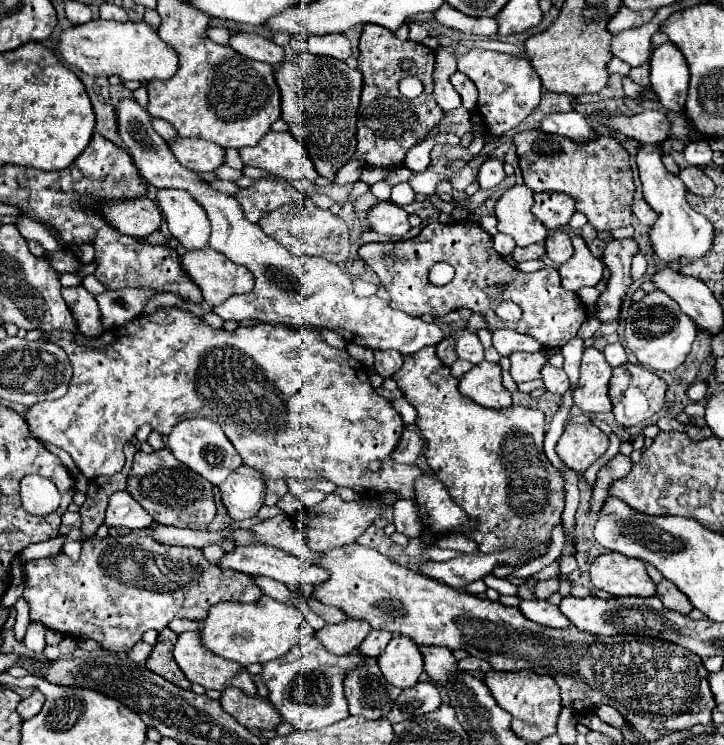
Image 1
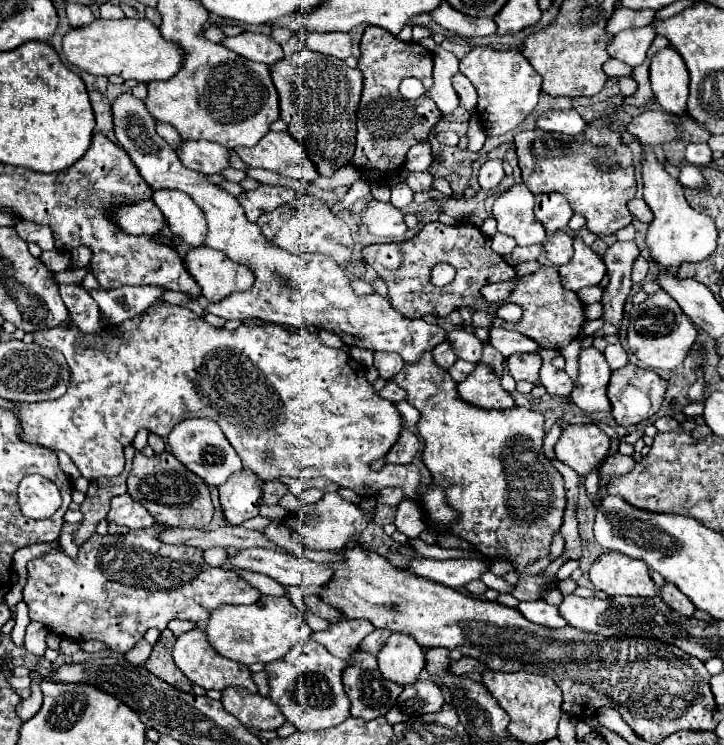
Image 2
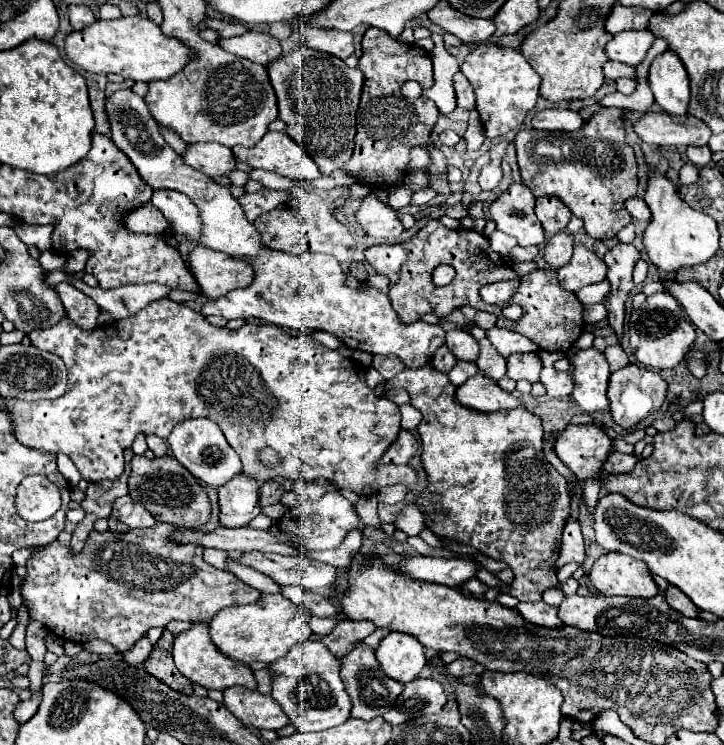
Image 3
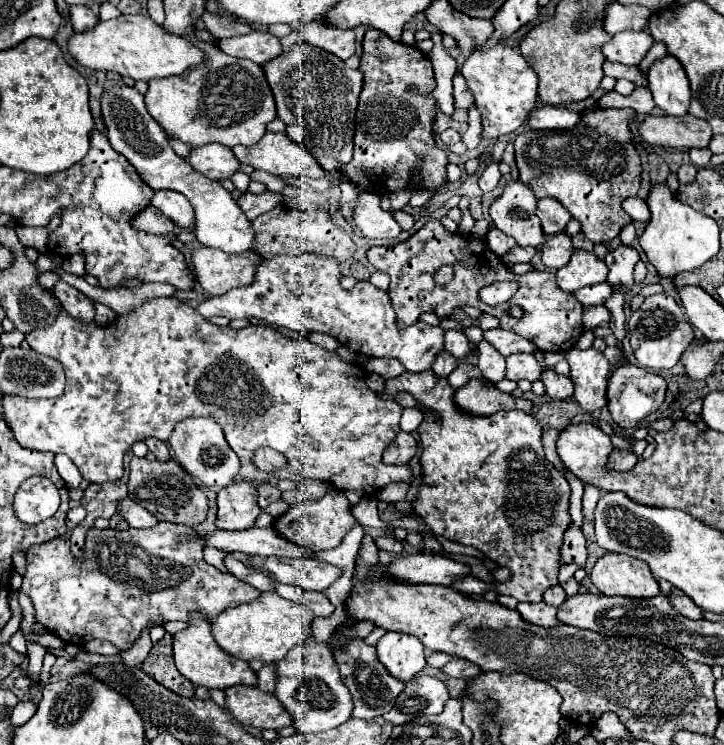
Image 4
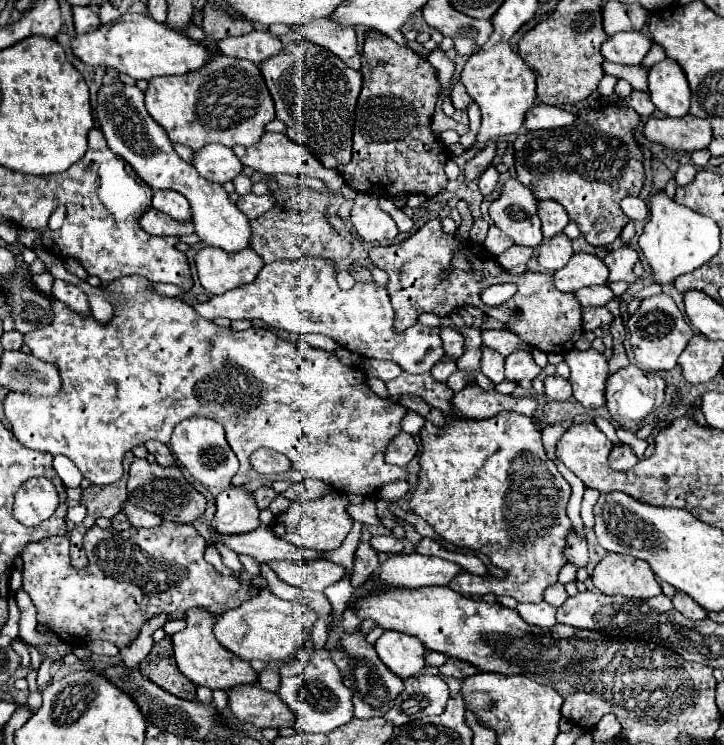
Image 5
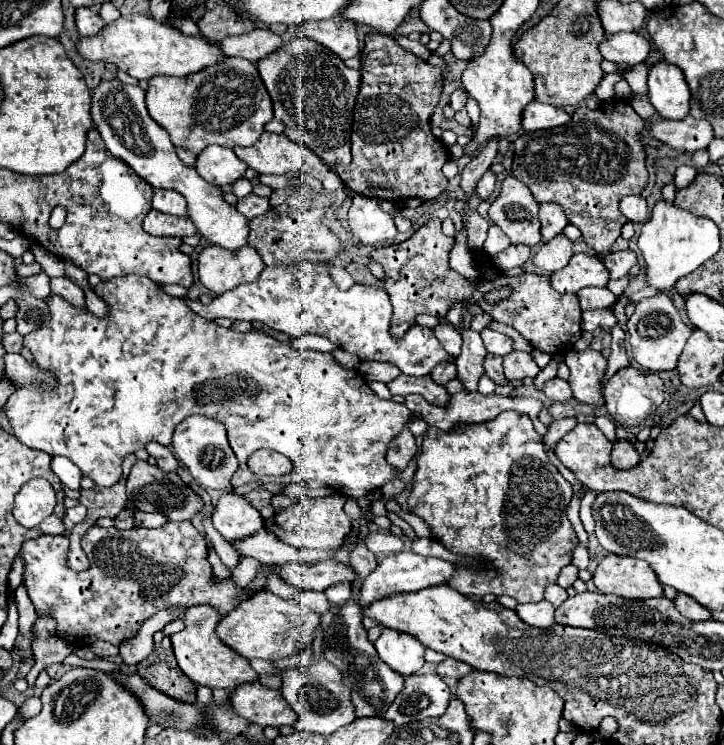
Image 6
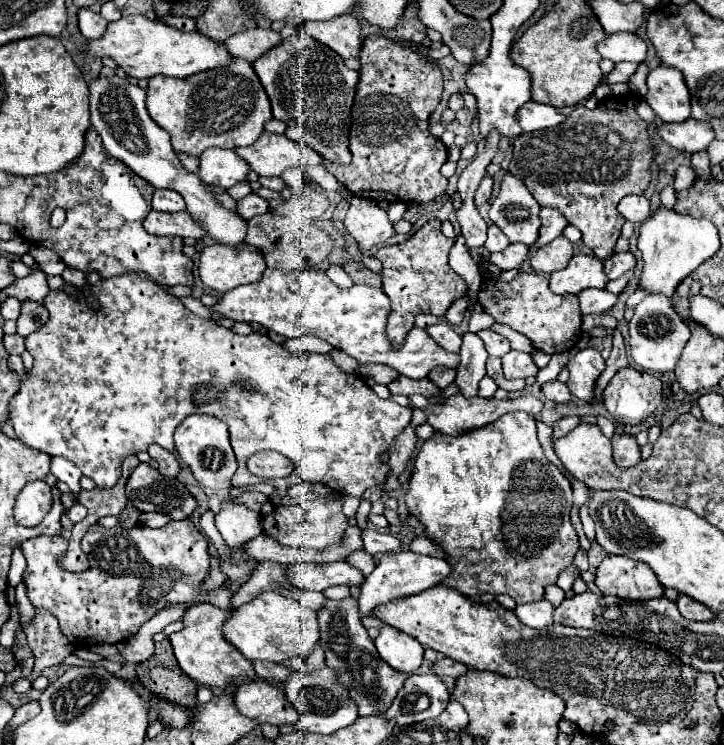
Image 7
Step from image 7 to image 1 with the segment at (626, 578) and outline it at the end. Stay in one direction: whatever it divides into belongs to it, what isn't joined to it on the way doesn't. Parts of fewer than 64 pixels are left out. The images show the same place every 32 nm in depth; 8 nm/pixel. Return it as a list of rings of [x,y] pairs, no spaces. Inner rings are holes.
[[[620,552],[598,556],[590,566],[590,580],[596,588],[612,596],[654,596],[656,584],[646,572],[646,564]]]

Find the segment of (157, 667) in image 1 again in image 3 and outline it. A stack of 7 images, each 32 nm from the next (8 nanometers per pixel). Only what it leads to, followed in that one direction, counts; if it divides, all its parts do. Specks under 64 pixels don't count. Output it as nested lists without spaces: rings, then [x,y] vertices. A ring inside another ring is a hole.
[[[164,630],[162,638],[154,644],[150,656],[146,658],[144,670],[148,674],[156,676],[158,680],[162,680],[164,684],[168,684],[172,690],[190,696],[190,694],[194,694],[194,688],[192,688],[192,682],[186,676],[182,676],[178,672],[178,668],[174,666],[174,660],[172,660],[172,642],[174,642],[172,632]]]

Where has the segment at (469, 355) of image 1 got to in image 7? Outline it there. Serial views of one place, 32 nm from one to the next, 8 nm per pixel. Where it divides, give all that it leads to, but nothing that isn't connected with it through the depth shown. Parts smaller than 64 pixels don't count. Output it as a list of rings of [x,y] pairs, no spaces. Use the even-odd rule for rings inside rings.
[[[440,320],[438,324],[428,326],[426,332],[428,332],[428,336],[432,336],[432,340],[436,340],[436,342],[438,342],[442,348],[446,348],[448,352],[458,352],[458,350],[460,350],[462,336],[456,334],[448,322]]]

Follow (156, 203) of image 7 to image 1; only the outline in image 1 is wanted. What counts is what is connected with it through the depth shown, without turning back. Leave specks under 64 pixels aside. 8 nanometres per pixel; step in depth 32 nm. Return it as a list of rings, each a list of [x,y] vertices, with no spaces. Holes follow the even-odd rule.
[[[158,190],[158,206],[168,222],[170,234],[188,250],[208,246],[210,222],[202,206],[184,190]]]

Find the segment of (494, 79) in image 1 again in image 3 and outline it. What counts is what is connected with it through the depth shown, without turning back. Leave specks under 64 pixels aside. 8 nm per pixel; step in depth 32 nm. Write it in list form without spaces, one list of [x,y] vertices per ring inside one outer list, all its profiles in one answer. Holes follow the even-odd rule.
[[[496,42],[480,44],[466,56],[464,64],[460,66],[460,72],[468,78],[476,92],[476,110],[480,112],[486,138],[504,136],[512,130],[518,130],[526,114],[536,106],[540,76],[514,48],[506,48]]]

